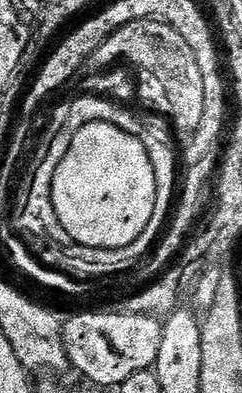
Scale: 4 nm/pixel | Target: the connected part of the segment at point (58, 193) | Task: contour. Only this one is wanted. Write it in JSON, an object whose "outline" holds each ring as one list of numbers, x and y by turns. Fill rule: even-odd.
{"outline":[[96,123,83,126,74,136,67,156,55,170,53,205,68,239,83,247,123,248,135,242,155,210,156,182,142,137,132,137,117,126]]}

